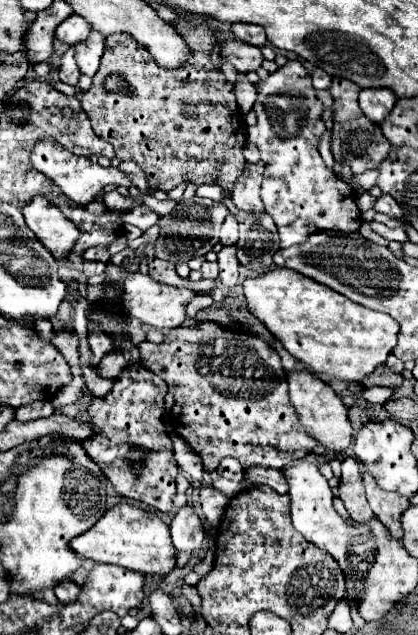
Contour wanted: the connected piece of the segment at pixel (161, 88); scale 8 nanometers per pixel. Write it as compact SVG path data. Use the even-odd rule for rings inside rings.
M178 16L170 24L185 39L192 52L192 58L186 62L186 66L174 70L176 80L170 76L170 72L162 72L162 68L156 64L152 54L142 44L136 44L132 36L110 34L106 36L106 50L102 54L100 68L92 78L92 88L80 96L82 110L90 118L92 130L96 132L96 136L100 136L102 140L108 140L114 146L118 160L122 162L134 160L144 170L148 188L168 192L182 182L192 182L196 186L218 184L222 190L232 190L236 178L242 174L246 164L246 158L242 154L246 144L246 124L244 124L242 112L236 106L234 90L230 88L228 82L222 82L224 74L210 60L210 52L216 42L214 30L204 20L196 20L188 16ZM112 70L122 72L126 80L134 84L134 100L122 100L122 96L106 96L106 92L102 92L102 80L106 80L106 76L110 76ZM194 106L200 110L200 114L190 120L183 114L183 109Z

